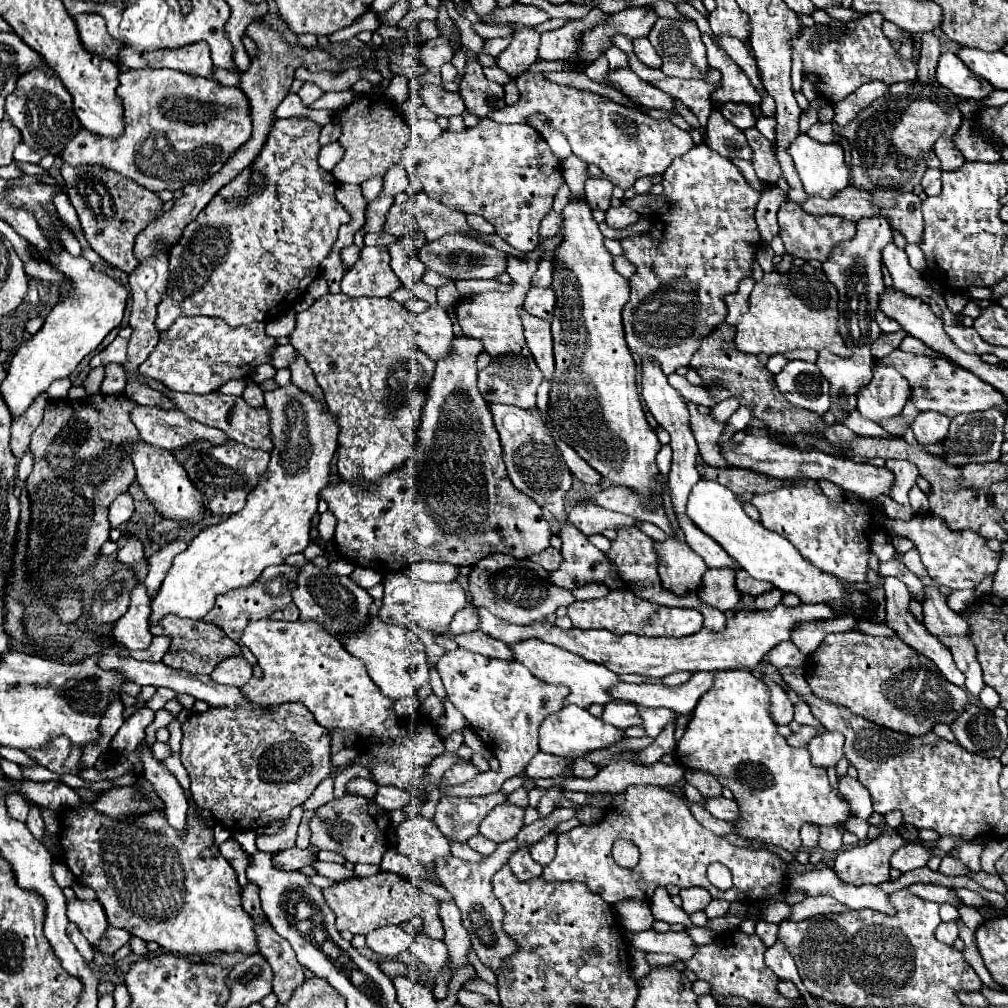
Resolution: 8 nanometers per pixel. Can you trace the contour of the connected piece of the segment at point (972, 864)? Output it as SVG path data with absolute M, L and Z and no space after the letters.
M974 841L972 843L964 843L962 849L960 849L960 853L958 853L958 857L972 871L982 871L982 867L980 867L980 855L982 855L984 847L986 847L984 843L974 843Z

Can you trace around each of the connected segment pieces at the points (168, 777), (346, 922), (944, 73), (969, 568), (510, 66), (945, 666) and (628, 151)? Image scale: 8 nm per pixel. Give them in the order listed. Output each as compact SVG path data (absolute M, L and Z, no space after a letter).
M150 749L142 751L142 763L144 763L144 775L146 779L150 779L150 783L154 783L154 789L158 791L158 795L162 795L162 801L166 803L166 819L168 823L178 831L178 837L186 837L188 833L188 803L186 803L186 795L184 789L180 787L180 783L176 781L176 777L160 763L152 757Z
M380 871L372 877L350 877L350 879L334 883L332 887L322 889L322 895L326 899L326 905L336 913L338 931L348 929L354 935L356 933L368 935L370 931L374 931L382 925L400 925L400 923L408 921L412 915L420 915L424 921L424 933L428 933L430 937L436 937L436 939L444 937L444 927L442 927L442 921L438 915L440 899L422 893L404 875Z
M954 53L940 55L936 67L936 79L942 87L964 99L980 101L994 89L986 79L974 75Z
M930 513L914 515L908 523L886 517L884 529L892 537L902 535L902 537L910 539L916 545L916 549L920 551L920 557L922 557L922 563L924 563L928 575L936 583L946 585L950 589L974 589L980 585L980 581L986 573L996 571L998 553L986 549L984 539L980 535L976 535L974 531L952 531L938 515L930 515Z
M524 27L512 35L512 43L496 57L498 67L504 69L508 75L518 77L526 71L532 63L538 61L538 45L540 33L536 27Z
M886 577L886 579L884 579L884 589L886 589L886 625L892 627L904 643L910 643L910 647L914 647L916 651L920 651L922 655L926 655L932 663L936 663L936 667L940 669L940 673L942 673L950 683L964 687L964 673L956 667L950 649L948 649L946 645L942 645L942 643L938 641L938 637L934 637L934 635L926 629L926 625L924 625L924 623L918 623L918 621L912 617L912 613L908 611L908 603L910 603L908 587L906 587L900 579L896 579L896 577Z
M522 73L516 79L516 87L520 89L518 103L490 113L490 119L498 123L528 123L528 117L544 115L550 127L566 135L578 159L598 165L604 177L624 191L640 177L662 175L676 157L694 147L690 133L678 129L668 119L656 121L638 109L618 105L598 93L550 83L542 73Z

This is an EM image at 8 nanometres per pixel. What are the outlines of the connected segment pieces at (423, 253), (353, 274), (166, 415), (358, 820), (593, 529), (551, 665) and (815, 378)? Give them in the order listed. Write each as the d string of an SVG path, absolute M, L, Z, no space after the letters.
M444 235L438 241L424 243L418 251L418 257L428 269L452 279L496 279L506 271L506 255L502 251L464 235Z
M364 247L360 259L346 271L341 281L342 293L350 293L350 297L390 297L402 284L390 269L390 253L388 247Z
M136 407L136 411L132 413L132 421L140 429L142 441L146 441L154 447L160 447L160 449L168 449L168 451L174 451L174 449L180 449L184 445L198 443L198 441L208 441L210 445L232 443L232 439L226 433L222 433L220 429L198 423L198 421L190 419L188 415L184 415L182 411L176 411L176 409L174 411L164 411L164 409L158 409L158 407Z
M344 793L340 799L332 799L326 805L318 807L314 817L308 821L310 827L310 845L326 851L340 853L350 863L380 863L388 843L388 813L368 797Z
M592 503L572 507L568 513L568 519L586 536L602 533L604 529L620 529L620 527L636 525L636 521L632 517L626 517L622 513L614 513L610 509L602 509Z
M528 639L526 643L516 643L512 647L514 651L514 659L518 663L522 663L528 671L532 671L532 675L544 683L550 683L550 685L566 685L570 689L568 697L564 699L564 703L576 703L580 707L588 707L592 703L598 703L598 705L606 705L610 703L614 697L610 693L612 687L616 687L620 683L620 677L616 673L612 673L610 669L598 665L598 663L592 663L592 661L586 661L586 659L580 659L578 655L566 651L566 649L560 649L556 645L548 645L540 639Z
M790 361L776 377L774 377L780 393L796 407L812 411L816 415L824 415L830 407L830 395L826 387L826 379L816 365L804 361Z

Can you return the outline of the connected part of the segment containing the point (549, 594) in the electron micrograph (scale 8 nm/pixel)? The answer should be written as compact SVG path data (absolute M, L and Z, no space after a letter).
M494 553L486 555L472 567L468 575L468 591L476 607L486 607L490 613L510 623L534 623L538 619L544 619L548 613L554 613L560 605L568 607L574 601L568 589L554 587L546 575L548 571L536 563L514 559L504 553Z

